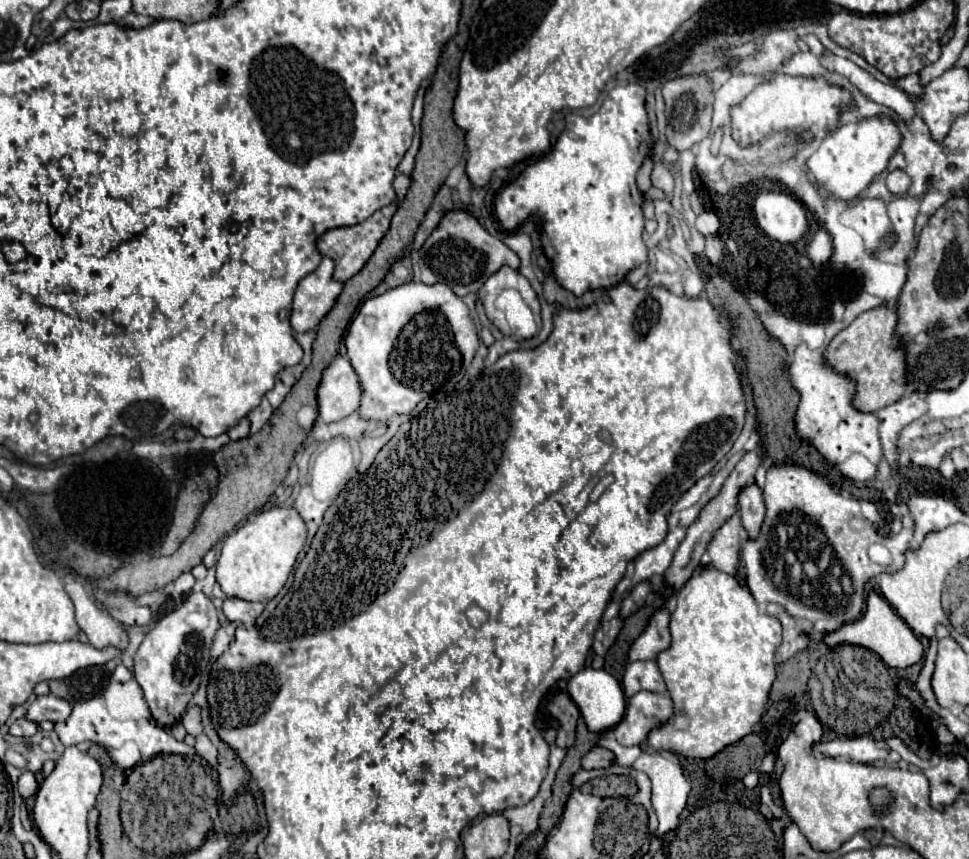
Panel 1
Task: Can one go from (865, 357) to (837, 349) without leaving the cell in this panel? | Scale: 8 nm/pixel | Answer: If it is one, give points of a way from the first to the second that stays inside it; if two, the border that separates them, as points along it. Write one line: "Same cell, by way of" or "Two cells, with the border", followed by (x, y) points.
Same cell, by way of (851, 358)

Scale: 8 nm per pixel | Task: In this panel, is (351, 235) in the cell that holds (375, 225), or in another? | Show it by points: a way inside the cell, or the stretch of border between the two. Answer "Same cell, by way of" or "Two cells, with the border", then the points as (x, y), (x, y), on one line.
Same cell, by way of (362, 230)

